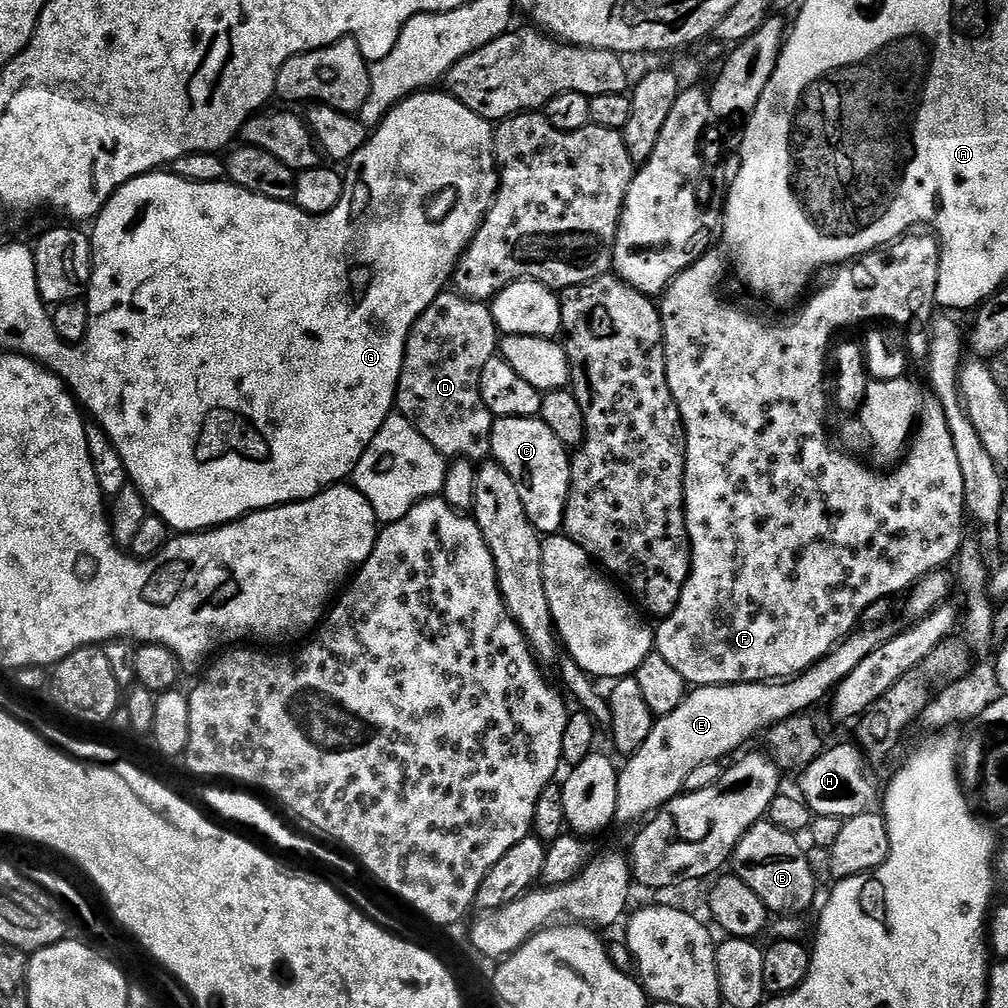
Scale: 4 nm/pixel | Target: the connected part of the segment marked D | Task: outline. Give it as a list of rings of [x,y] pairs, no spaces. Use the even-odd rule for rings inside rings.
[[[445,290],[422,310],[408,335],[400,381],[396,387],[395,411],[408,419],[445,458],[484,462],[492,455],[492,411],[482,402],[482,369],[498,352],[498,329],[491,307],[455,290]]]

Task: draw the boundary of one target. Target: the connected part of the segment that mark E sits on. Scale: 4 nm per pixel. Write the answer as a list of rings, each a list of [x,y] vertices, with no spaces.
[[[885,622],[879,626],[864,626],[846,637],[839,646],[826,658],[822,658],[814,666],[810,666],[801,676],[794,676],[790,680],[778,680],[775,682],[761,682],[758,684],[715,684],[706,686],[705,684],[693,687],[688,695],[684,697],[681,704],[670,714],[659,717],[653,723],[650,730],[650,738],[638,746],[638,750],[633,756],[627,757],[619,769],[618,778],[618,806],[616,807],[616,820],[619,823],[632,824],[635,820],[643,821],[660,811],[665,804],[668,804],[675,796],[679,796],[684,791],[686,774],[690,774],[698,766],[703,764],[715,764],[723,761],[723,756],[728,756],[731,752],[739,753],[747,740],[752,739],[760,732],[770,729],[775,724],[780,724],[783,720],[788,720],[791,716],[801,716],[807,713],[808,708],[815,706],[819,700],[827,701],[830,693],[835,690],[858,666],[858,662],[863,662],[878,646],[890,642],[890,638],[898,635],[898,628],[892,622]]]

